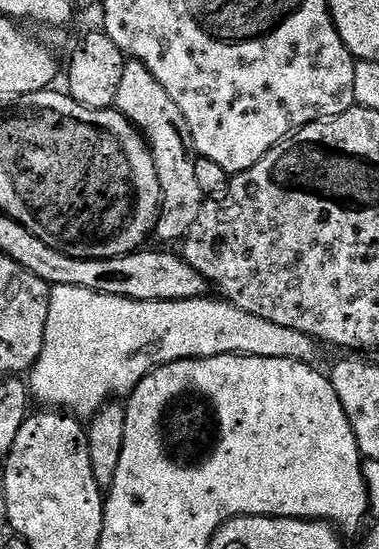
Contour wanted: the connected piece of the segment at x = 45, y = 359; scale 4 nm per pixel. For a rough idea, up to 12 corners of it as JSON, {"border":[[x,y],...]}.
{"border":[[51,287],[28,375],[88,421],[181,359],[317,364],[308,333],[221,297]]}

